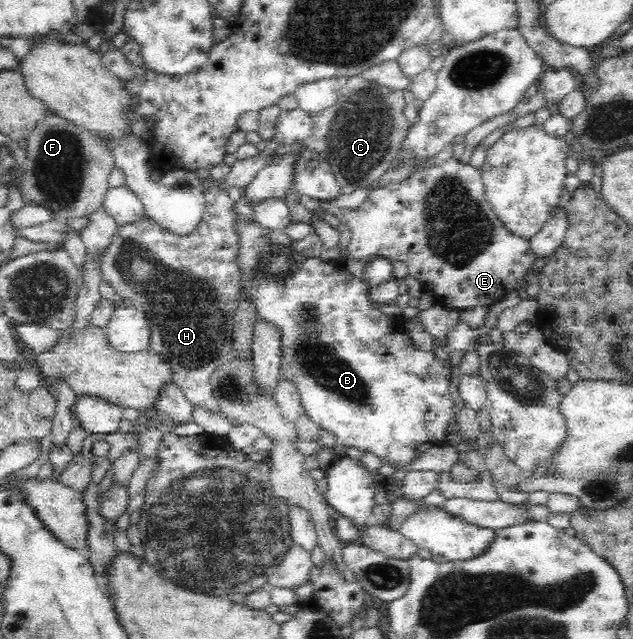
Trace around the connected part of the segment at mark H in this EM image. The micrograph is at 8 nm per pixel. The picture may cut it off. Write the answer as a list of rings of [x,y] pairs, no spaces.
[[[207,187],[204,188],[204,203],[203,215],[201,215],[201,221],[197,223],[197,227],[191,231],[191,233],[185,233],[185,235],[176,235],[173,231],[170,231],[167,227],[162,227],[159,223],[154,221],[152,217],[143,211],[143,215],[135,221],[129,221],[129,223],[123,223],[118,225],[117,231],[111,235],[108,242],[96,252],[89,254],[86,253],[86,257],[96,265],[98,274],[100,275],[101,283],[105,283],[109,289],[113,289],[113,293],[117,293],[123,301],[123,305],[127,307],[134,307],[142,312],[148,314],[149,322],[151,322],[151,348],[161,354],[161,358],[165,359],[165,362],[169,362],[174,370],[173,381],[174,384],[183,392],[183,395],[193,403],[194,406],[207,409],[211,413],[220,413],[219,404],[212,394],[212,387],[209,383],[209,378],[215,372],[215,369],[226,361],[229,348],[233,347],[233,320],[232,313],[233,308],[237,303],[237,296],[239,290],[242,288],[241,281],[243,281],[243,270],[241,270],[241,237],[238,231],[238,218],[233,210],[234,201],[229,198],[226,187]]]

